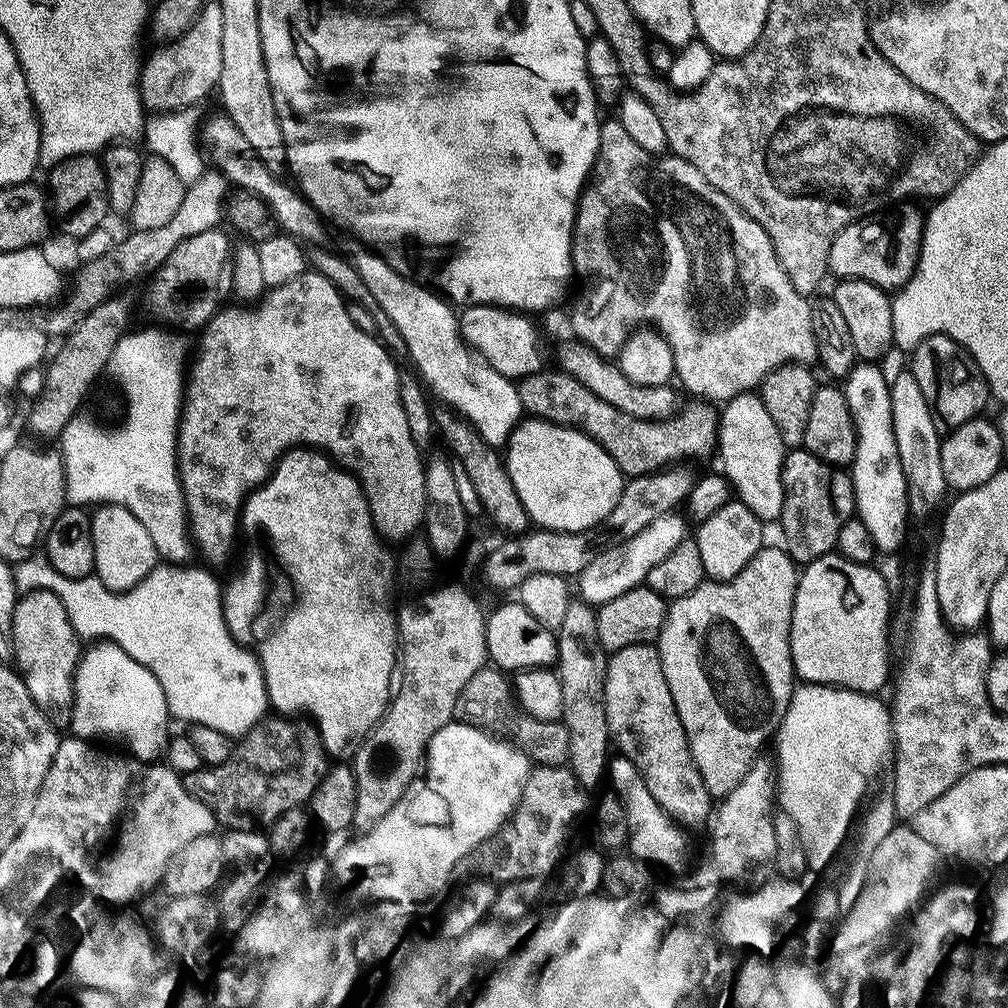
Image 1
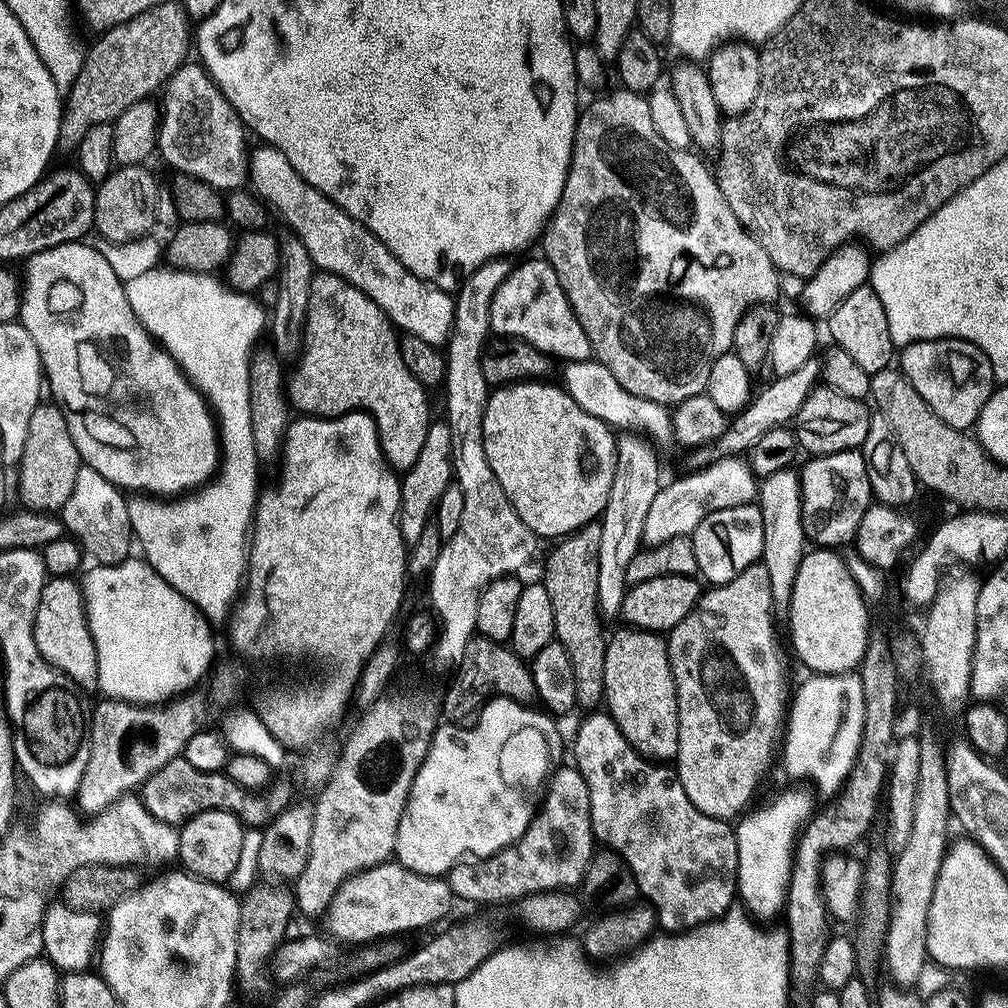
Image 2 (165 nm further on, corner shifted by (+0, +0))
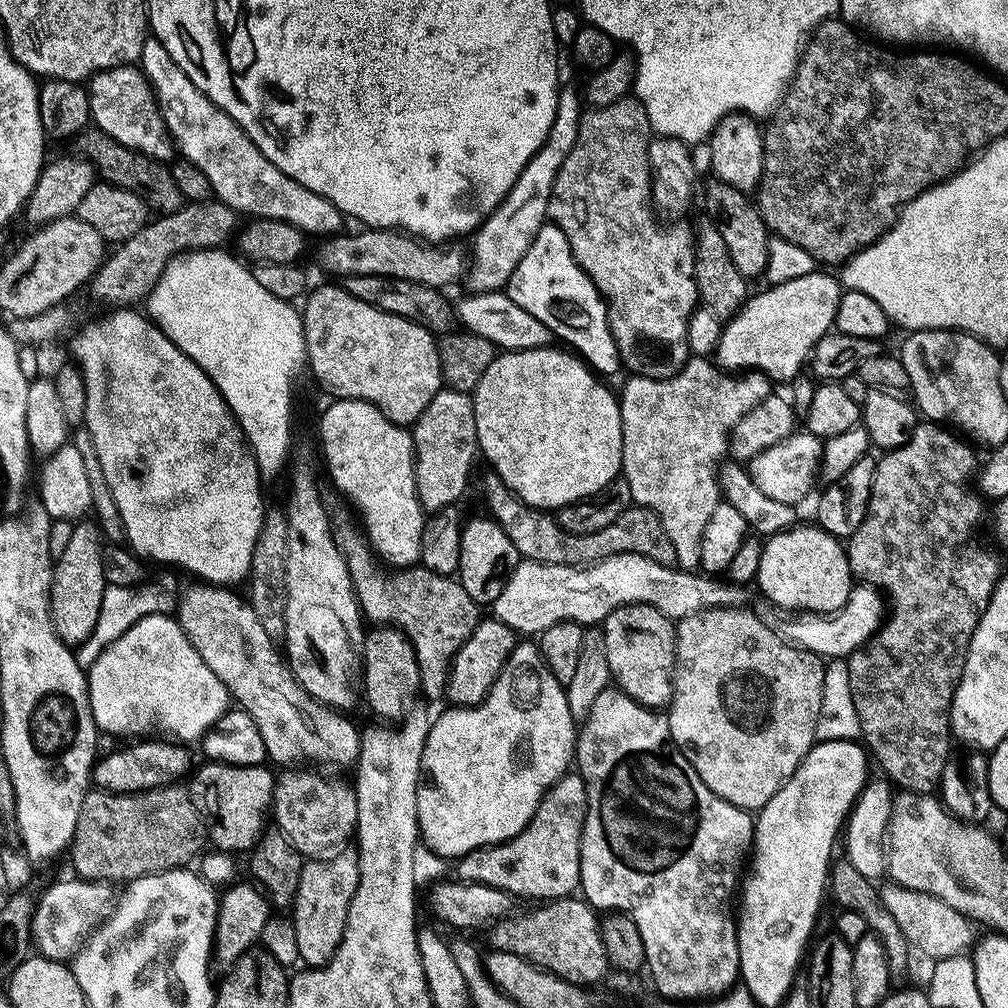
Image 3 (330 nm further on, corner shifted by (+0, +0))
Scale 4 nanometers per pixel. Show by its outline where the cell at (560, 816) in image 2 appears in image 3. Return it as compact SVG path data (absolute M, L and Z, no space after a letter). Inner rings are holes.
M569 774L548 791L538 814L534 814L530 826L518 838L495 848L479 848L459 861L459 879L496 888L520 900L551 902L571 897L580 888L582 838L587 817L588 787L578 774Z

